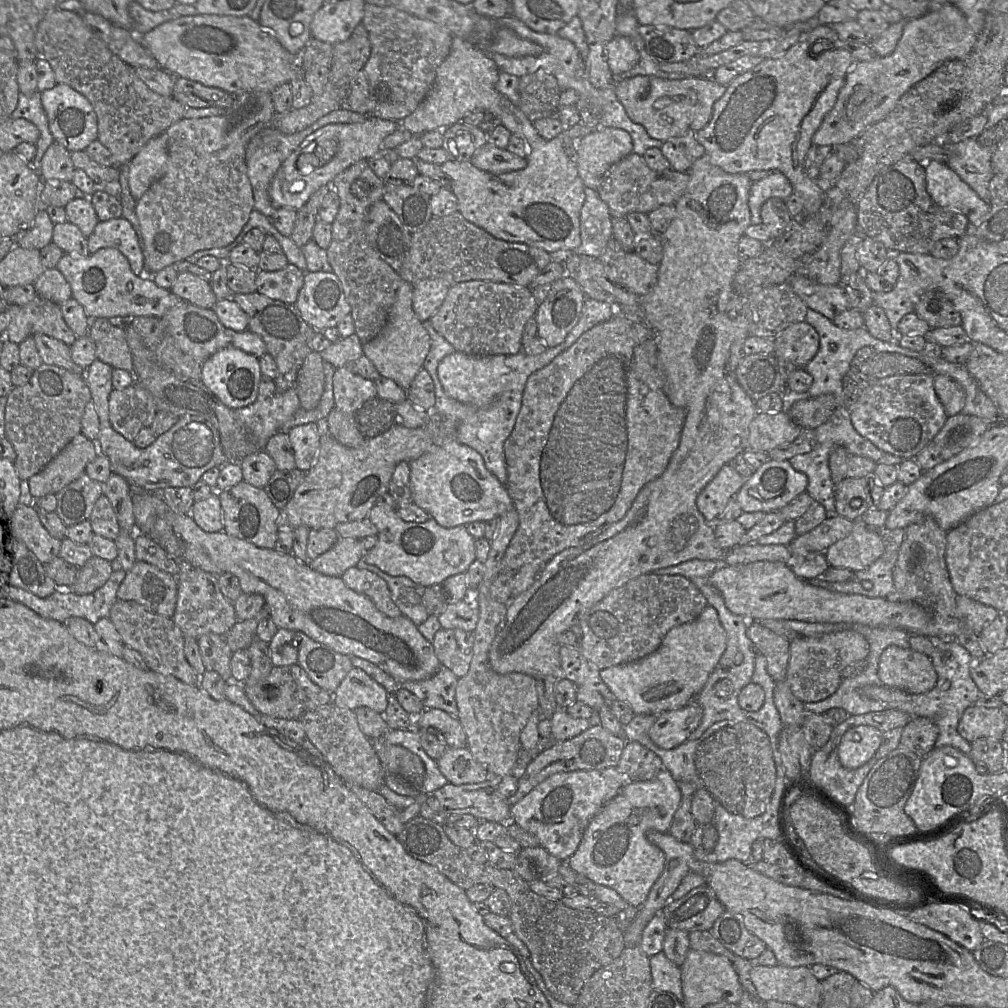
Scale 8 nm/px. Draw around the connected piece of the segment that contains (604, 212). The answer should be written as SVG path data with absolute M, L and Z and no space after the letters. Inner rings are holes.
M584 187L585 201L580 212L581 243L574 251L599 259L613 237L612 215L597 191Z

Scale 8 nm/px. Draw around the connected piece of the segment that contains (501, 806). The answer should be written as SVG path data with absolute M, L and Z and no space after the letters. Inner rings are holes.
M487 771L484 782L464 785L449 782L429 795L439 801L445 813L469 814L480 821L504 825L511 821L511 805L498 792L501 781L502 778Z

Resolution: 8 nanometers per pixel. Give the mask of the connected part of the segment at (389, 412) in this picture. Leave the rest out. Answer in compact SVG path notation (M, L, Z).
M373 397L365 401L353 416L360 433L366 438L378 436L398 424L396 404Z

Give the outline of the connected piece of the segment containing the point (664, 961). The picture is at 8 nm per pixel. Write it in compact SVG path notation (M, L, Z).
M661 951L650 957L652 987L672 993L683 1002L683 991L680 967L670 961Z

